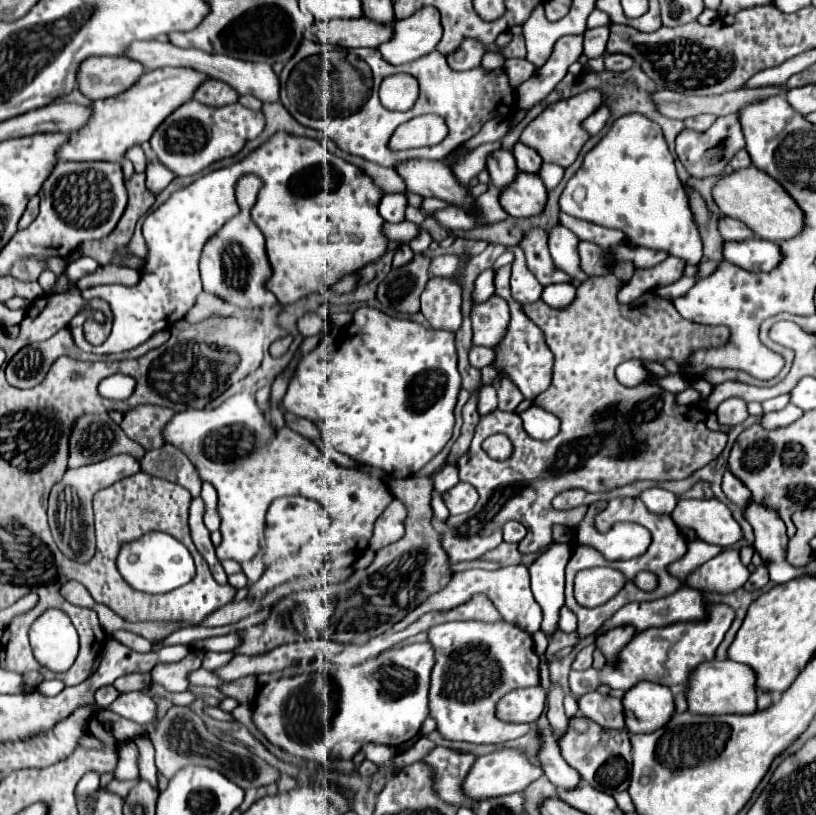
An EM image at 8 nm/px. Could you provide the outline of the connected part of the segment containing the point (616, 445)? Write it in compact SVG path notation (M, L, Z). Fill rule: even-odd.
M602 275L602 277L588 277L580 283L576 291L576 299L564 307L556 309L546 305L544 301L536 301L524 307L526 315L544 331L546 343L550 351L554 353L556 365L554 365L554 379L548 387L548 391L540 393L536 397L536 405L544 409L552 409L552 413L562 421L560 433L554 439L548 441L536 441L532 439L522 424L522 419L517 413L510 413L496 409L490 415L482 417L472 445L468 449L468 459L460 459L460 479L470 483L472 487L478 487L478 503L468 515L450 517L446 521L448 531L442 535L442 545L450 557L450 563L458 561L470 561L482 557L486 551L498 547L502 543L502 525L510 519L518 519L522 525L526 525L528 535L522 539L518 549L522 553L538 553L546 545L550 545L554 539L550 533L540 535L540 521L542 517L548 517L544 521L550 521L552 515L552 499L564 491L582 487L586 491L594 493L606 493L612 487L622 487L638 479L650 479L650 481L666 481L666 479L682 479L700 469L702 465L710 463L714 457L722 453L726 447L726 433L714 433L706 427L706 415L700 409L700 413L692 413L692 407L678 405L674 393L662 393L662 387L654 381L654 377L642 381L636 387L624 387L614 377L614 369L628 359L638 361L676 361L678 371L682 373L688 369L690 353L696 349L712 349L722 347L728 343L728 329L722 327L722 333L710 333L712 329L706 325L688 323L682 319L672 305L670 299L660 297L654 291L644 293L636 303L618 303L616 291L614 291L614 275ZM494 433L504 433L514 443L514 455L508 461L490 463L490 457L484 453L482 441Z

